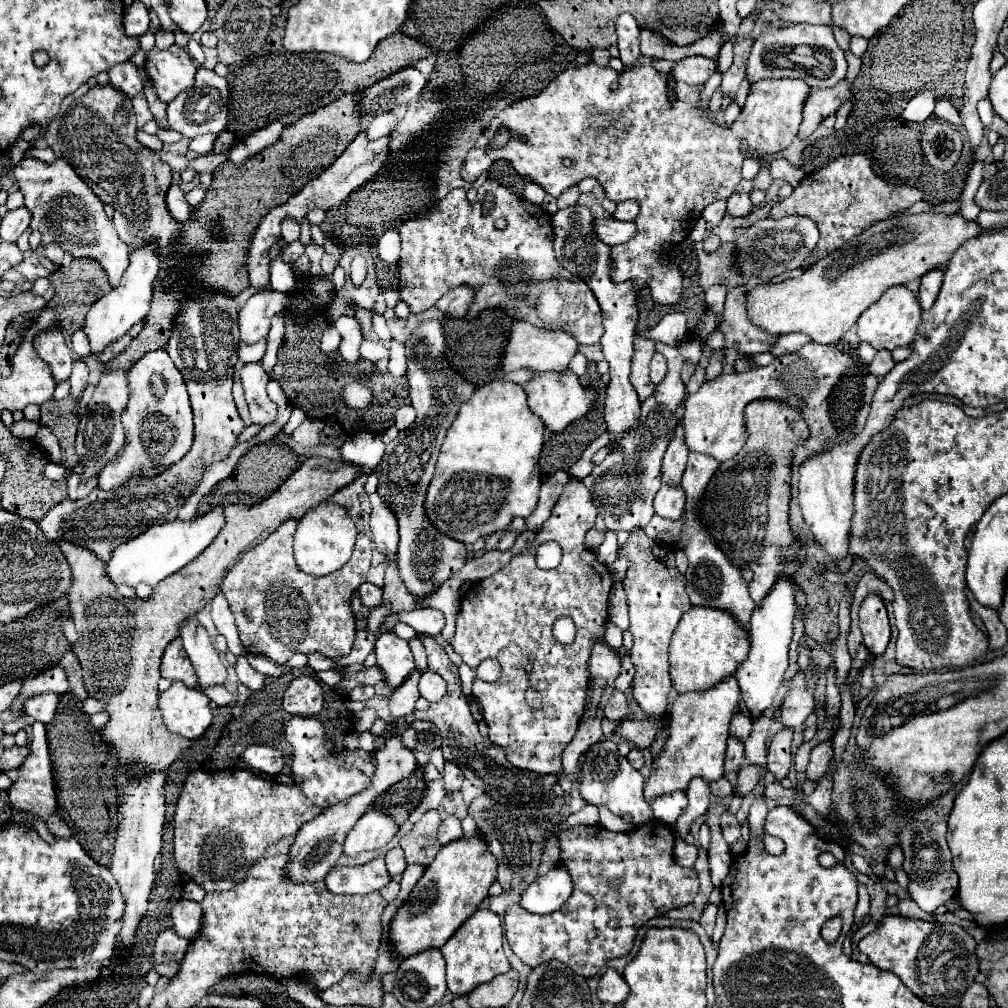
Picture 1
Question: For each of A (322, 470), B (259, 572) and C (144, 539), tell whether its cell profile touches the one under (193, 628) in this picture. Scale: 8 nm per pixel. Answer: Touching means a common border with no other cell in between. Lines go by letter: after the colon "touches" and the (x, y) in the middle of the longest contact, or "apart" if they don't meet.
A: touches (180, 623)
B: apart
C: apart

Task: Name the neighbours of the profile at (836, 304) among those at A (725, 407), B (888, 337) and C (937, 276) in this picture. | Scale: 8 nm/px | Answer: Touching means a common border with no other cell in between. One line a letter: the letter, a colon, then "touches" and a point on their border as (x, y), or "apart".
A: touches (820, 343)
B: touches (878, 299)
C: touches (931, 270)

